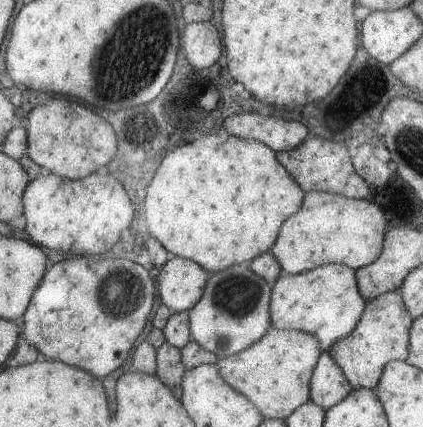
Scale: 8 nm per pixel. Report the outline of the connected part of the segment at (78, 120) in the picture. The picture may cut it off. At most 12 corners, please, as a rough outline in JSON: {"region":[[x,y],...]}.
{"region":[[77,101],[36,105],[28,155],[82,180],[117,157],[113,125]]}

